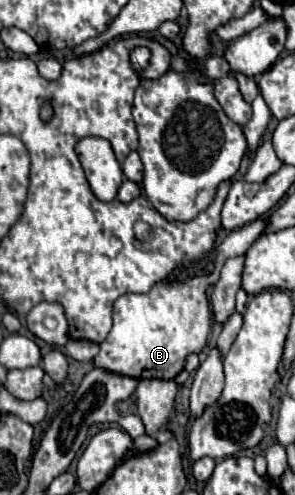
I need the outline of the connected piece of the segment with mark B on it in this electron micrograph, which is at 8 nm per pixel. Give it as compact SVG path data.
M261 217L241 229L231 231L215 251L213 259L213 269L203 275L203 277L193 277L193 281L171 281L171 283L157 283L149 293L125 293L115 301L113 307L113 329L107 335L107 339L99 345L99 353L93 359L93 365L99 369L105 369L109 373L133 377L133 379L175 379L183 369L185 369L185 359L189 353L201 353L201 349L207 343L209 331L211 331L211 313L209 313L209 303L207 303L207 287L216 284L223 269L223 259L227 255L243 255L251 243L263 235L263 223L267 223L267 217Z

